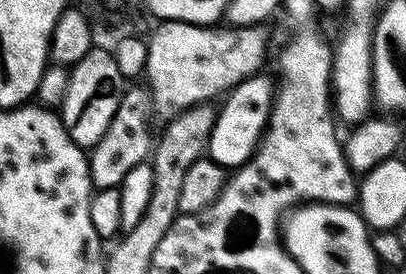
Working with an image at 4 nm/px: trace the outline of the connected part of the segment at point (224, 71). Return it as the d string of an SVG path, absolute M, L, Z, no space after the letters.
M192 22L158 23L152 34L147 38L147 69L145 71L145 85L149 91L149 102L153 107L156 119L170 120L182 110L191 106L210 103L211 98L226 95L239 82L251 75L258 75L264 68L263 61L267 58L267 34L263 26L231 26L227 30L215 30L214 25L198 26Z

